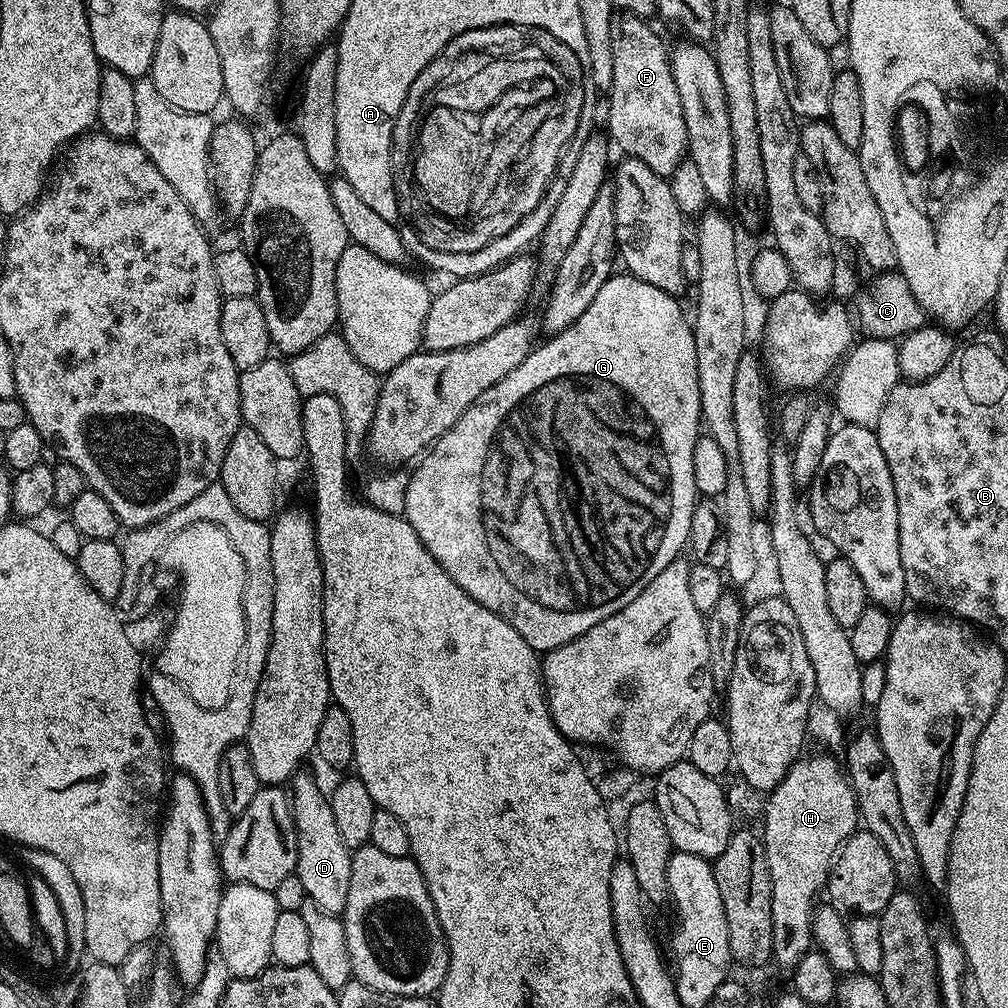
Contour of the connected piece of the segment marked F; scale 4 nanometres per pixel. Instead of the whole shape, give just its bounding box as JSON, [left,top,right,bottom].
[607,14,688,178]

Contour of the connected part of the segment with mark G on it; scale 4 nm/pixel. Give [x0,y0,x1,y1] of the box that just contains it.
[403,274,702,654]

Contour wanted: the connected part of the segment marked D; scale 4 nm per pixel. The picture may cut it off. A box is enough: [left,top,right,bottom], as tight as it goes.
[290,772,352,917]

